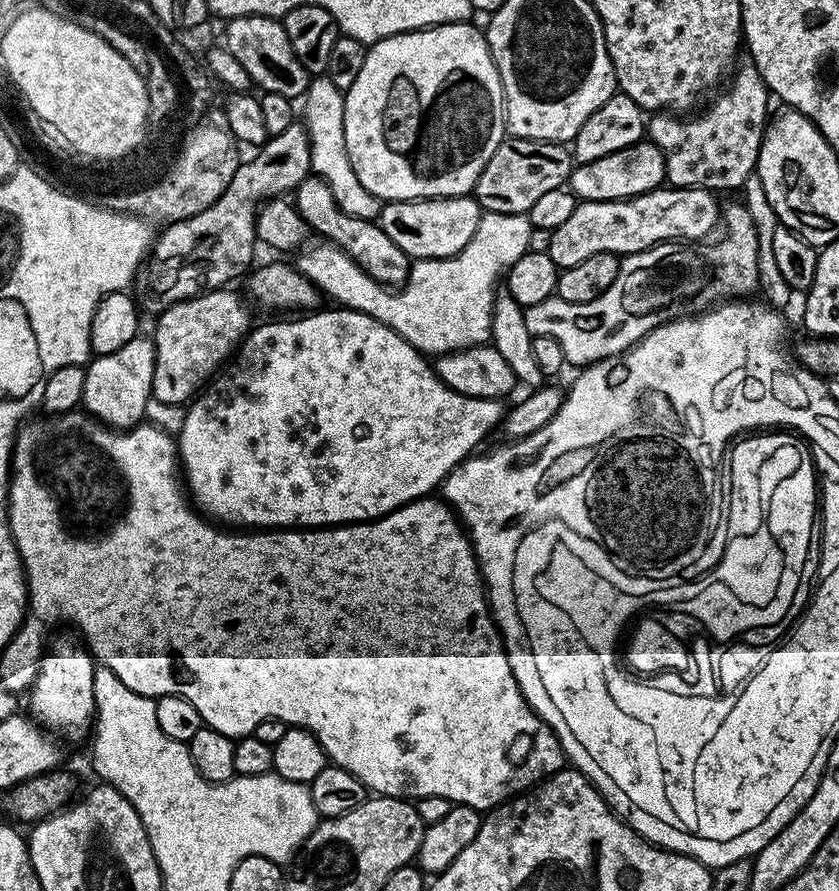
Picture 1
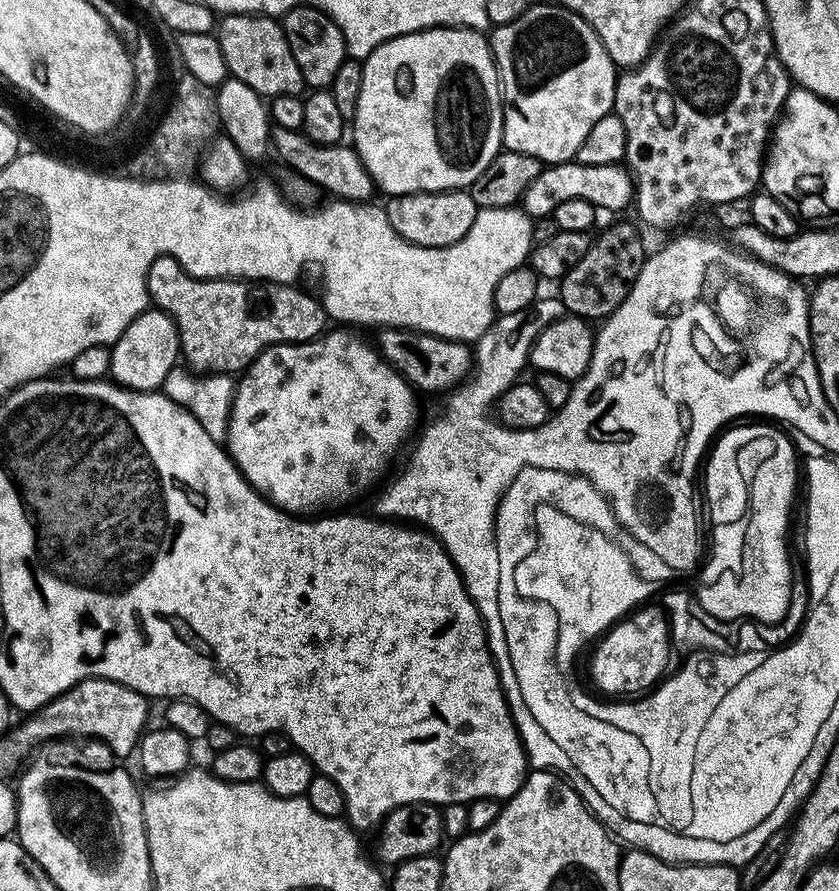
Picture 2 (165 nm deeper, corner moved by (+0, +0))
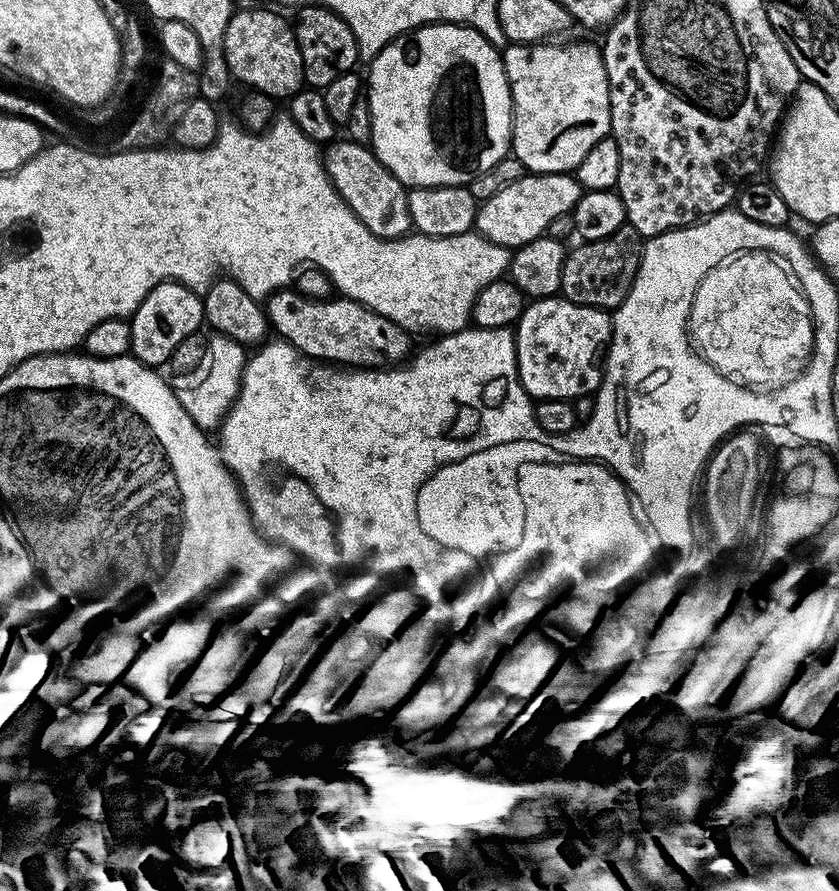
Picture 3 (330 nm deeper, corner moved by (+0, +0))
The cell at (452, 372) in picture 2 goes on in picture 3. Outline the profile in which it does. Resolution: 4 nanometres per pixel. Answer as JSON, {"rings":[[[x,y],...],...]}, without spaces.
{"rings":[[[285,286],[272,293],[266,300],[266,311],[271,331],[279,339],[294,346],[313,362],[327,362],[332,366],[347,366],[352,370],[379,370],[385,366],[396,366],[407,361],[413,355],[413,337],[402,326],[390,322],[373,308],[360,304],[356,300],[335,298],[336,300],[307,300],[300,292],[291,292]]]}

